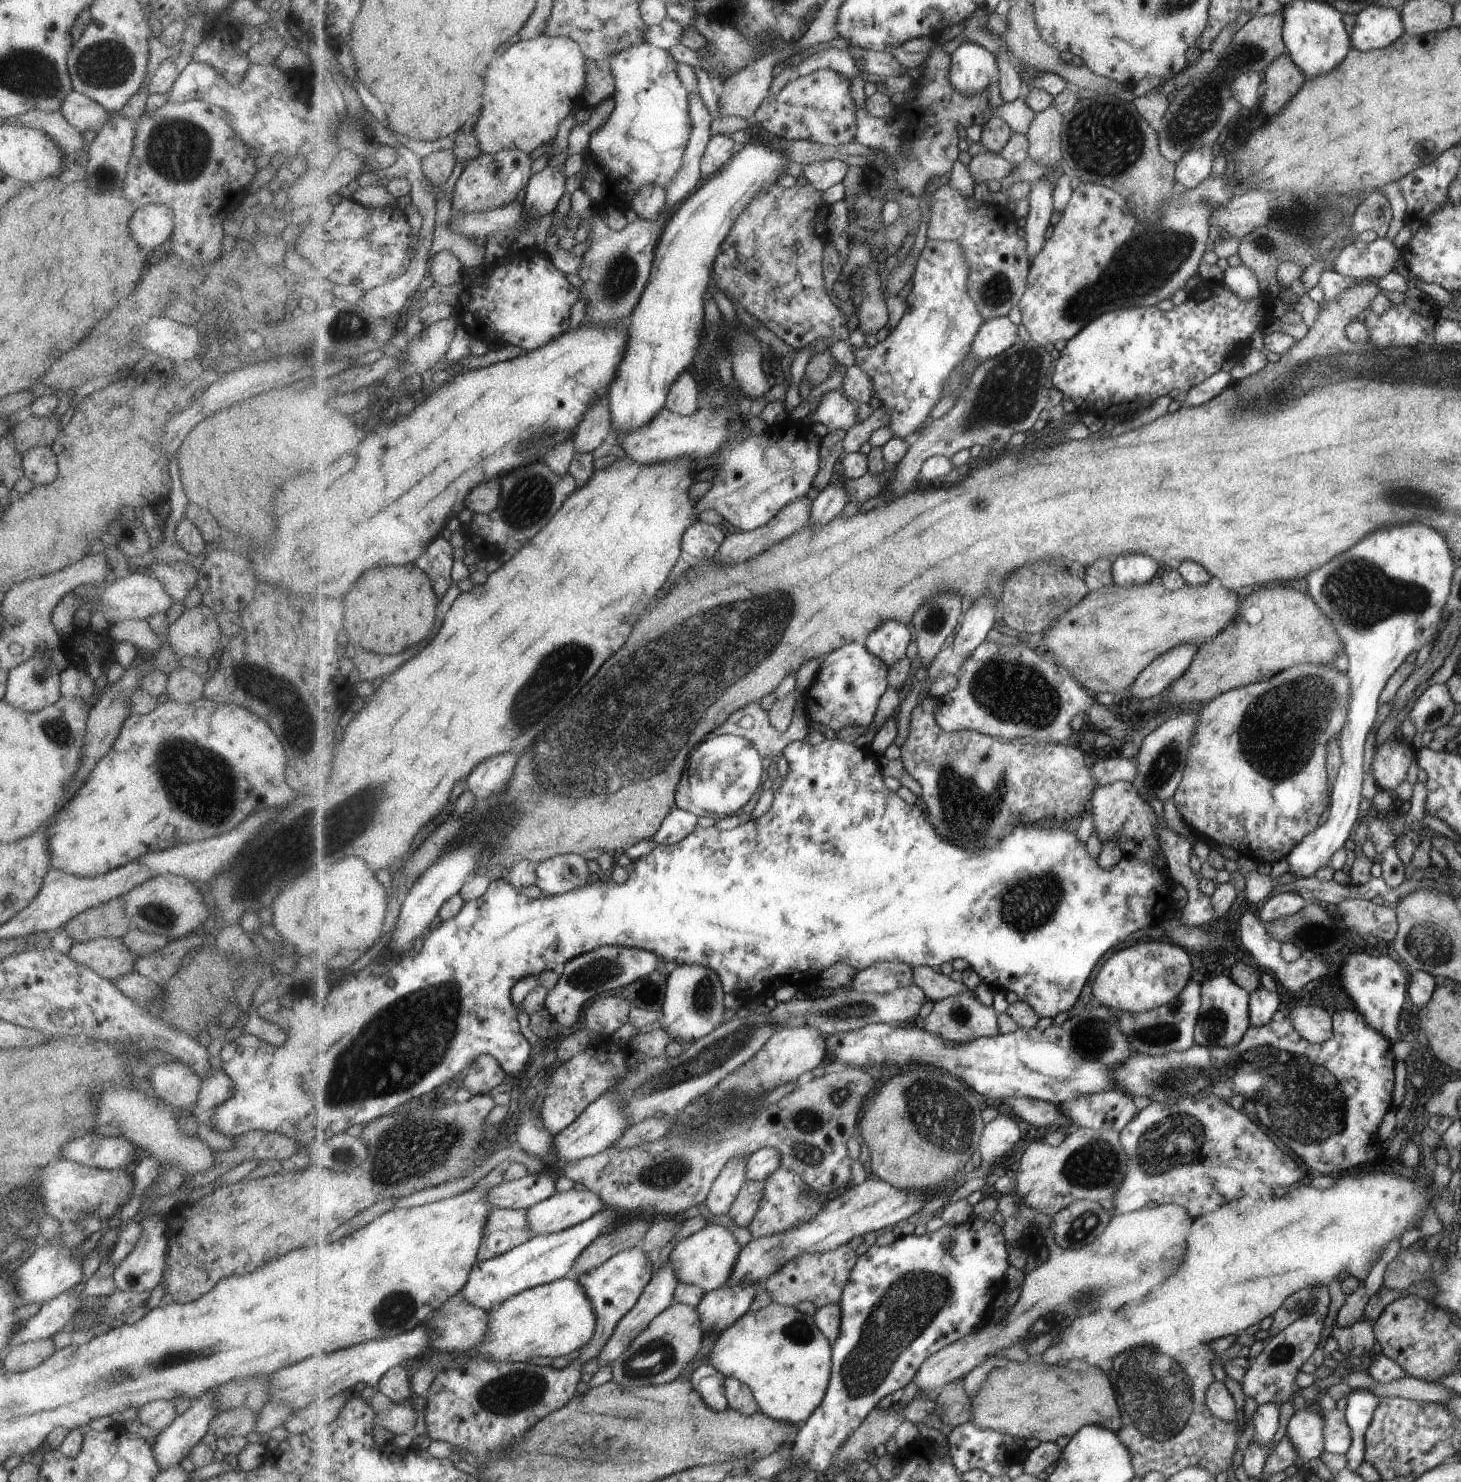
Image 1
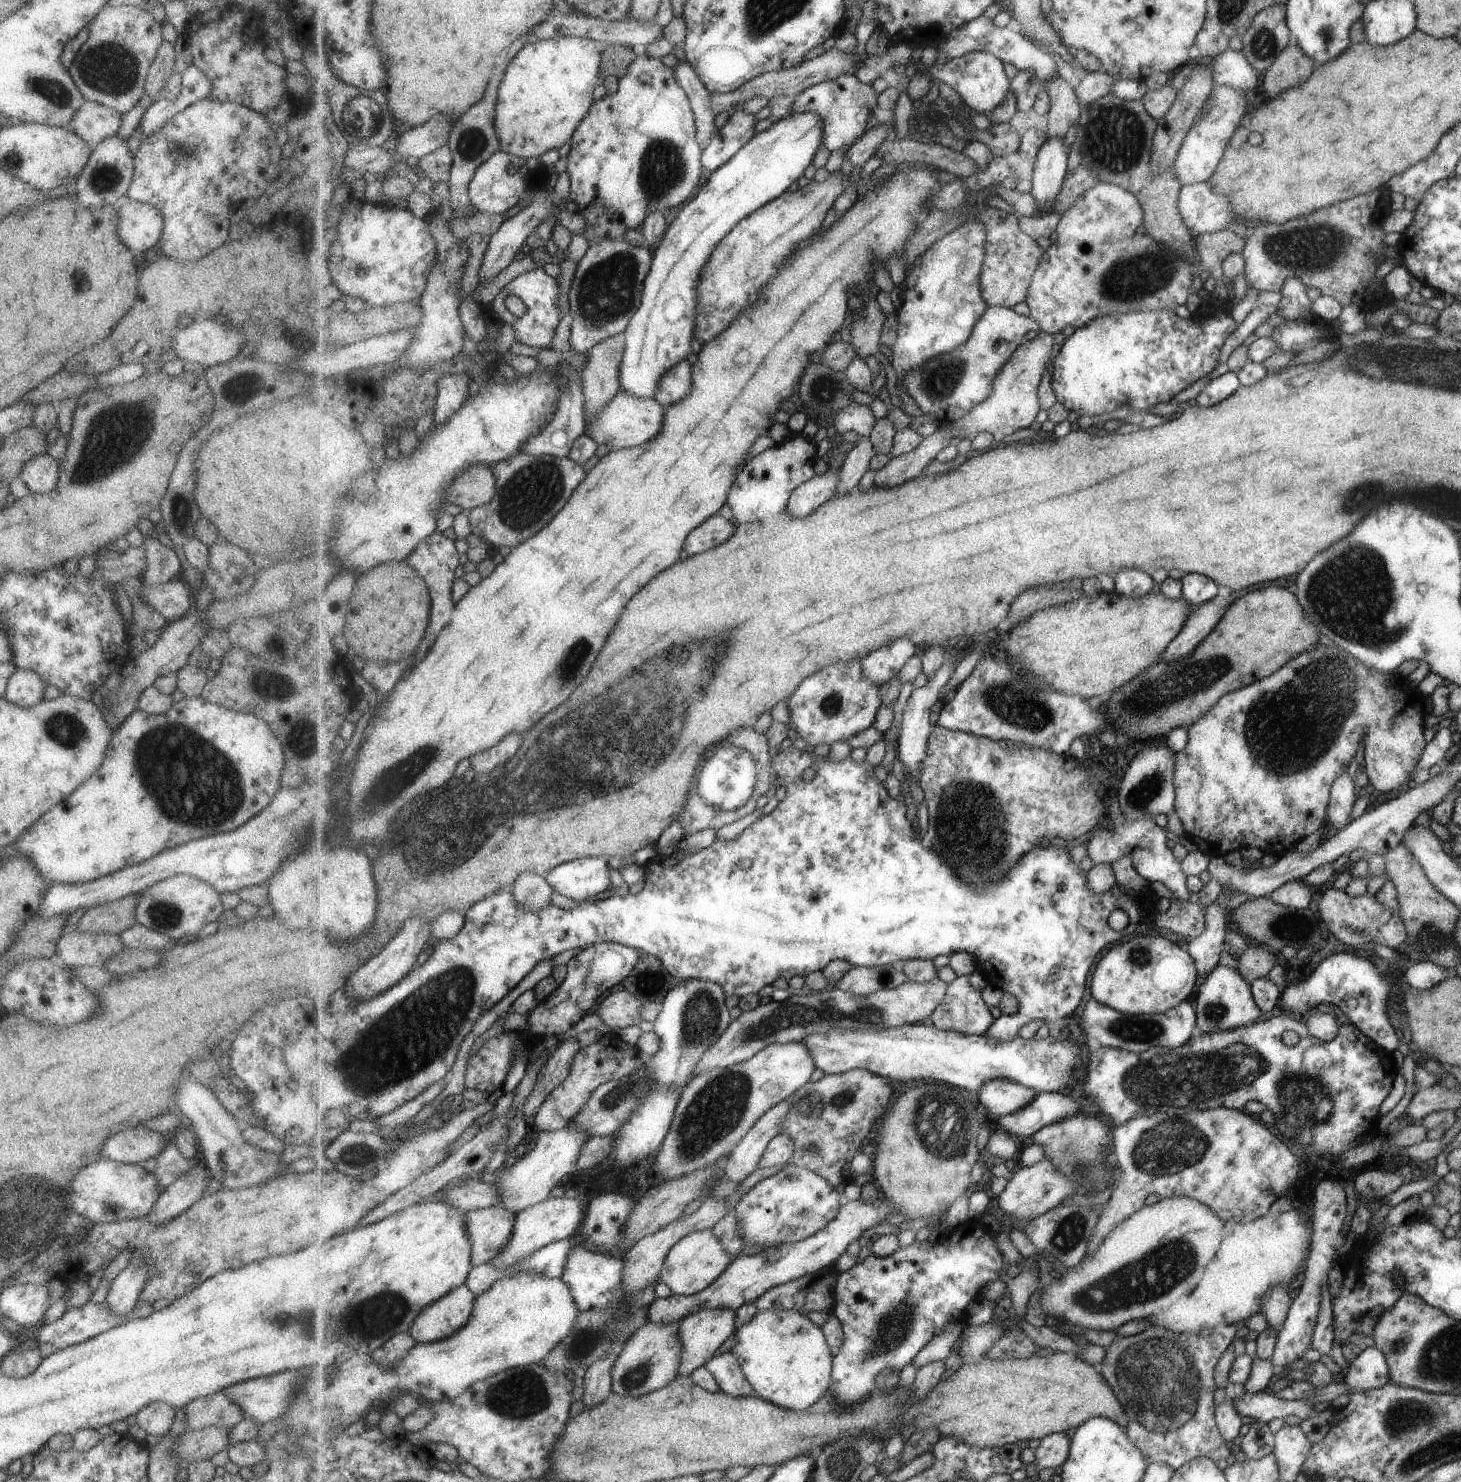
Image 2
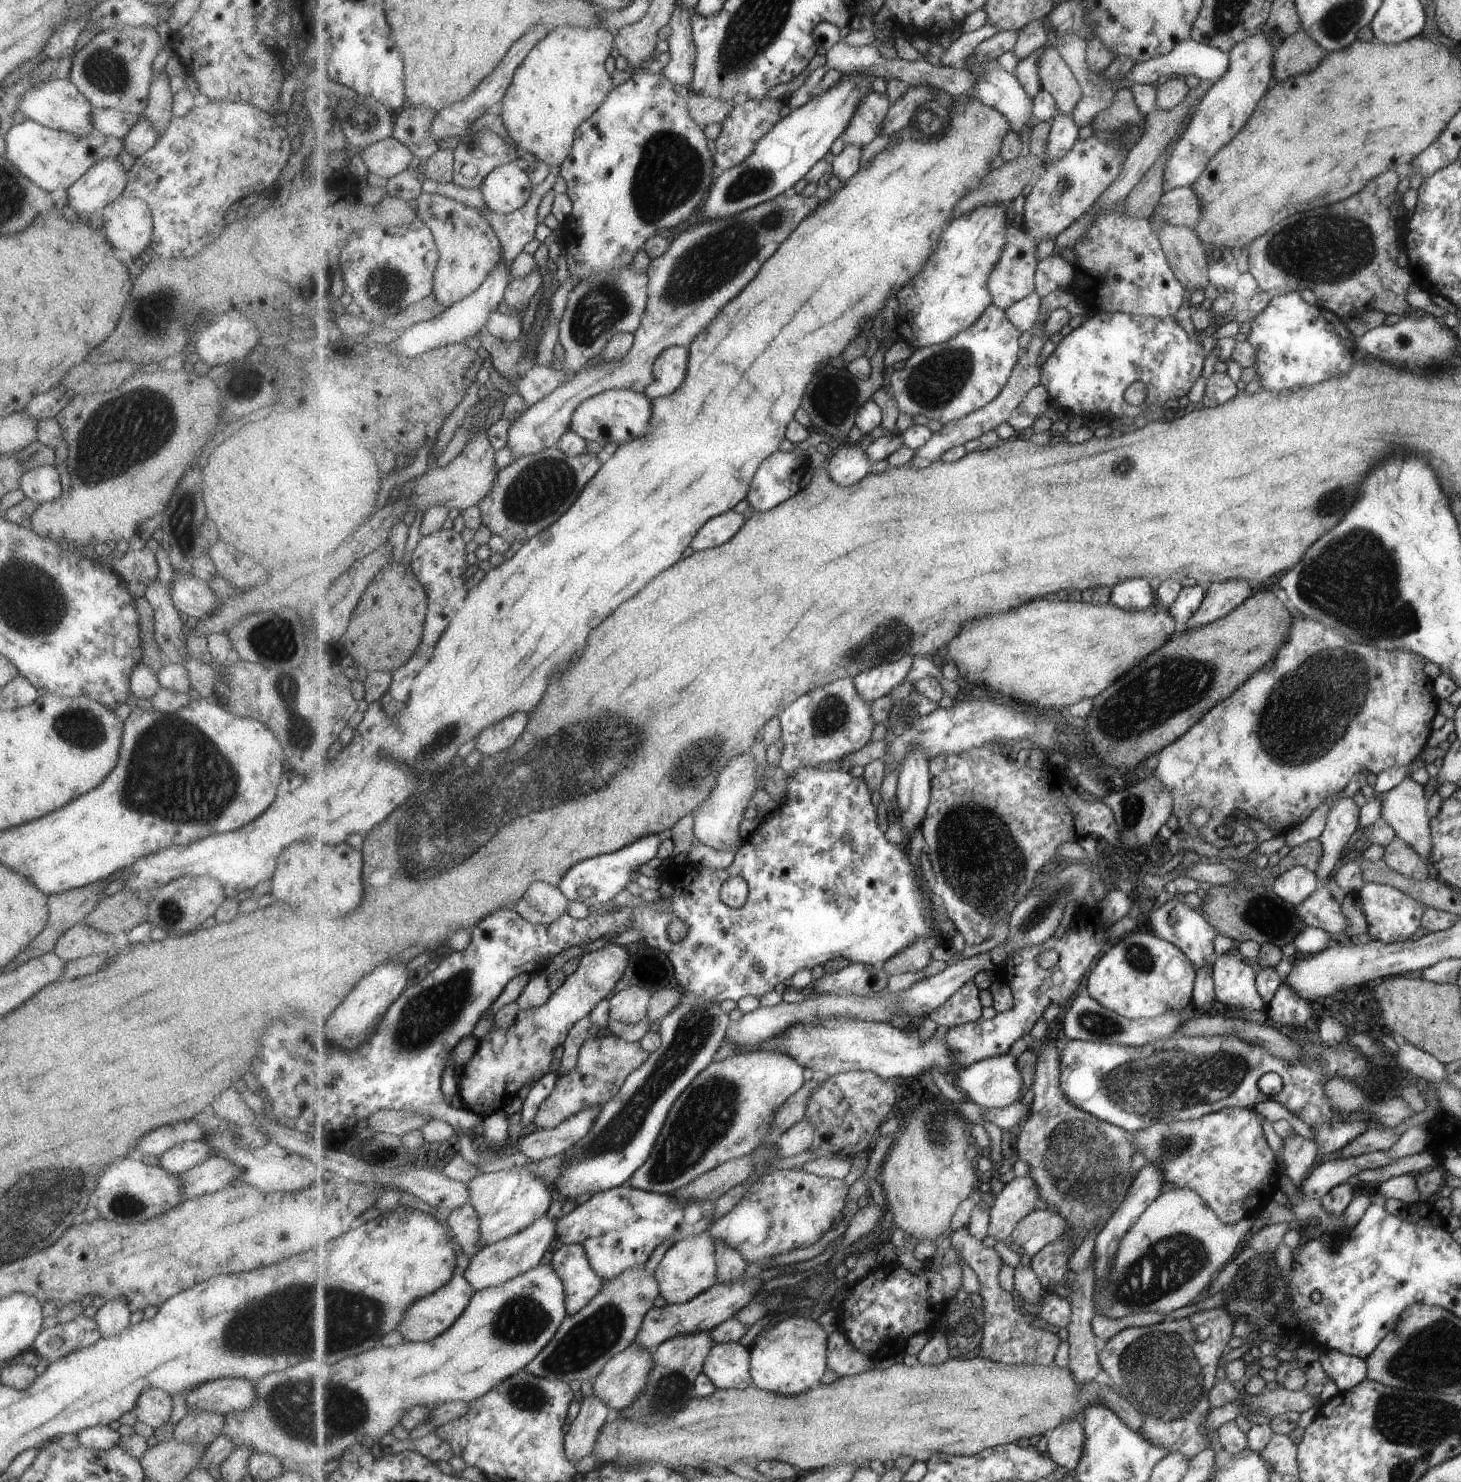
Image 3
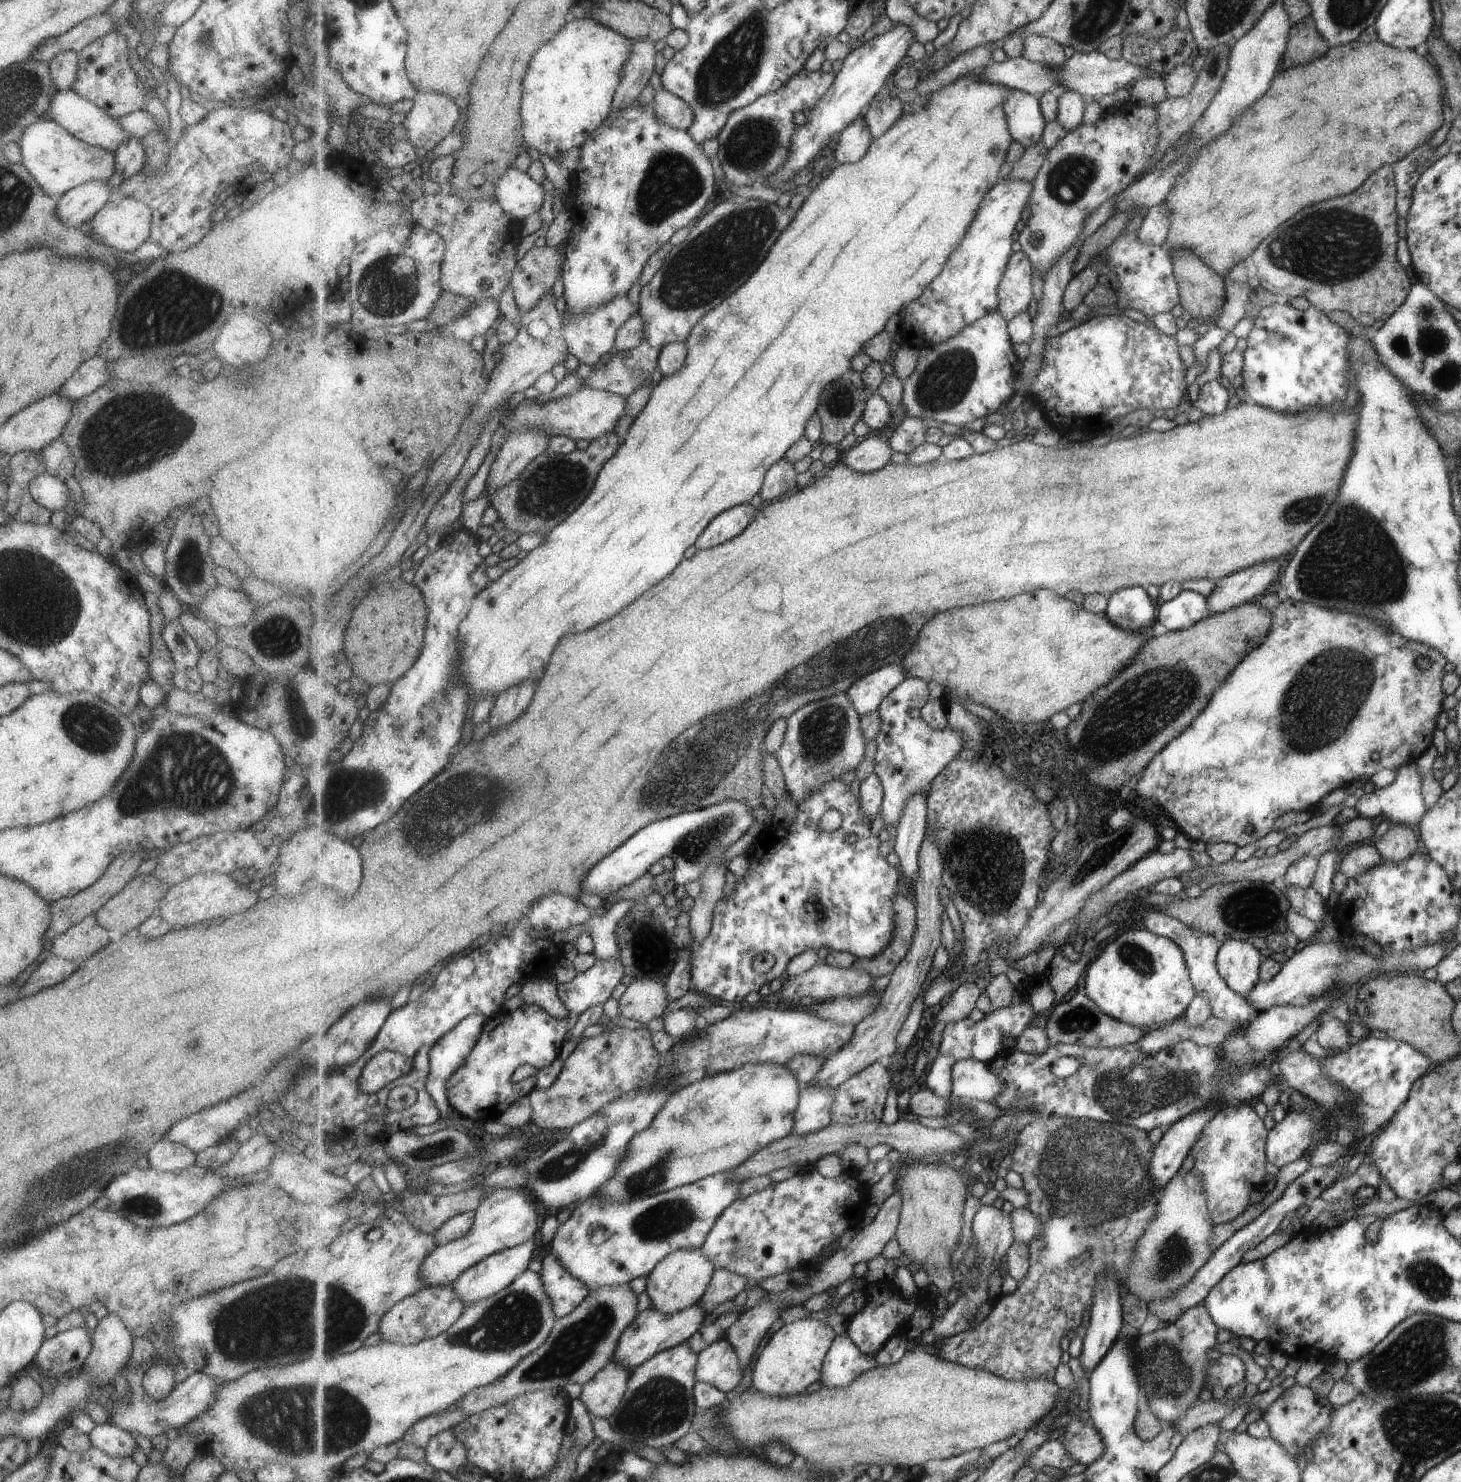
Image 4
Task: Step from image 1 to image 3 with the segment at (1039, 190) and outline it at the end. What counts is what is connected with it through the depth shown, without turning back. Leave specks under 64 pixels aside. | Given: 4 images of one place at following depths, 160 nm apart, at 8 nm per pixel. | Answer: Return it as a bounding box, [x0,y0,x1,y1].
[1043,113,1080,167]

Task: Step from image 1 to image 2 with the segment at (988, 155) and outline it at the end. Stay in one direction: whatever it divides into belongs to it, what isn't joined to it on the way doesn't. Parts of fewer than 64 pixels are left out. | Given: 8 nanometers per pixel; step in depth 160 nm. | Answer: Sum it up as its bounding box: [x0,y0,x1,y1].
[877,136,981,179]

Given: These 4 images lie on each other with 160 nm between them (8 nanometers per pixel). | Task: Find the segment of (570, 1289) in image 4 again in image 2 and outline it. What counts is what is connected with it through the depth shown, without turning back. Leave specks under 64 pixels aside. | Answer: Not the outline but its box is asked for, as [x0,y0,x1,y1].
[560,1240,625,1313]

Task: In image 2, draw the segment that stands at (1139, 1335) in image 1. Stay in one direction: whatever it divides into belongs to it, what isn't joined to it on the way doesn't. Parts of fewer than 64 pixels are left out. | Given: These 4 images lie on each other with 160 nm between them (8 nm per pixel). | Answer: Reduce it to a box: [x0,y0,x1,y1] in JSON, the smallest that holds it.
[1149,1208,1311,1334]

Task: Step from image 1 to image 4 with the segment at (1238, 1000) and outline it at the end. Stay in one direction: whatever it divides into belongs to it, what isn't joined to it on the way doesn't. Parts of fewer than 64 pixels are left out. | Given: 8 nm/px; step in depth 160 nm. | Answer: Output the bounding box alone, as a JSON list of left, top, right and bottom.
[1216,939,1261,996]

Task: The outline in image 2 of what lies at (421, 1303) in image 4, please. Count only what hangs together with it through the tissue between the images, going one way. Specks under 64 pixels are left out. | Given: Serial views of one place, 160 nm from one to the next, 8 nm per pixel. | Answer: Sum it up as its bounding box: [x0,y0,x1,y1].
[410,1284,476,1343]

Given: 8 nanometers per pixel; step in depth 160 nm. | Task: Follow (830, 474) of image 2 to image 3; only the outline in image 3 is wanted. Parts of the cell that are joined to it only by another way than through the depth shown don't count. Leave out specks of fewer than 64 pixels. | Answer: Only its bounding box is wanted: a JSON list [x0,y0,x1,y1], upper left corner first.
[828,443,873,486]

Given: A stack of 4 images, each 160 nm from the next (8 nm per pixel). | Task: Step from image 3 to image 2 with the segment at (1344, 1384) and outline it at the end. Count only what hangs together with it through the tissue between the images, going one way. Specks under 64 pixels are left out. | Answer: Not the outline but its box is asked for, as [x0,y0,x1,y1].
[1342,1347,1389,1391]

